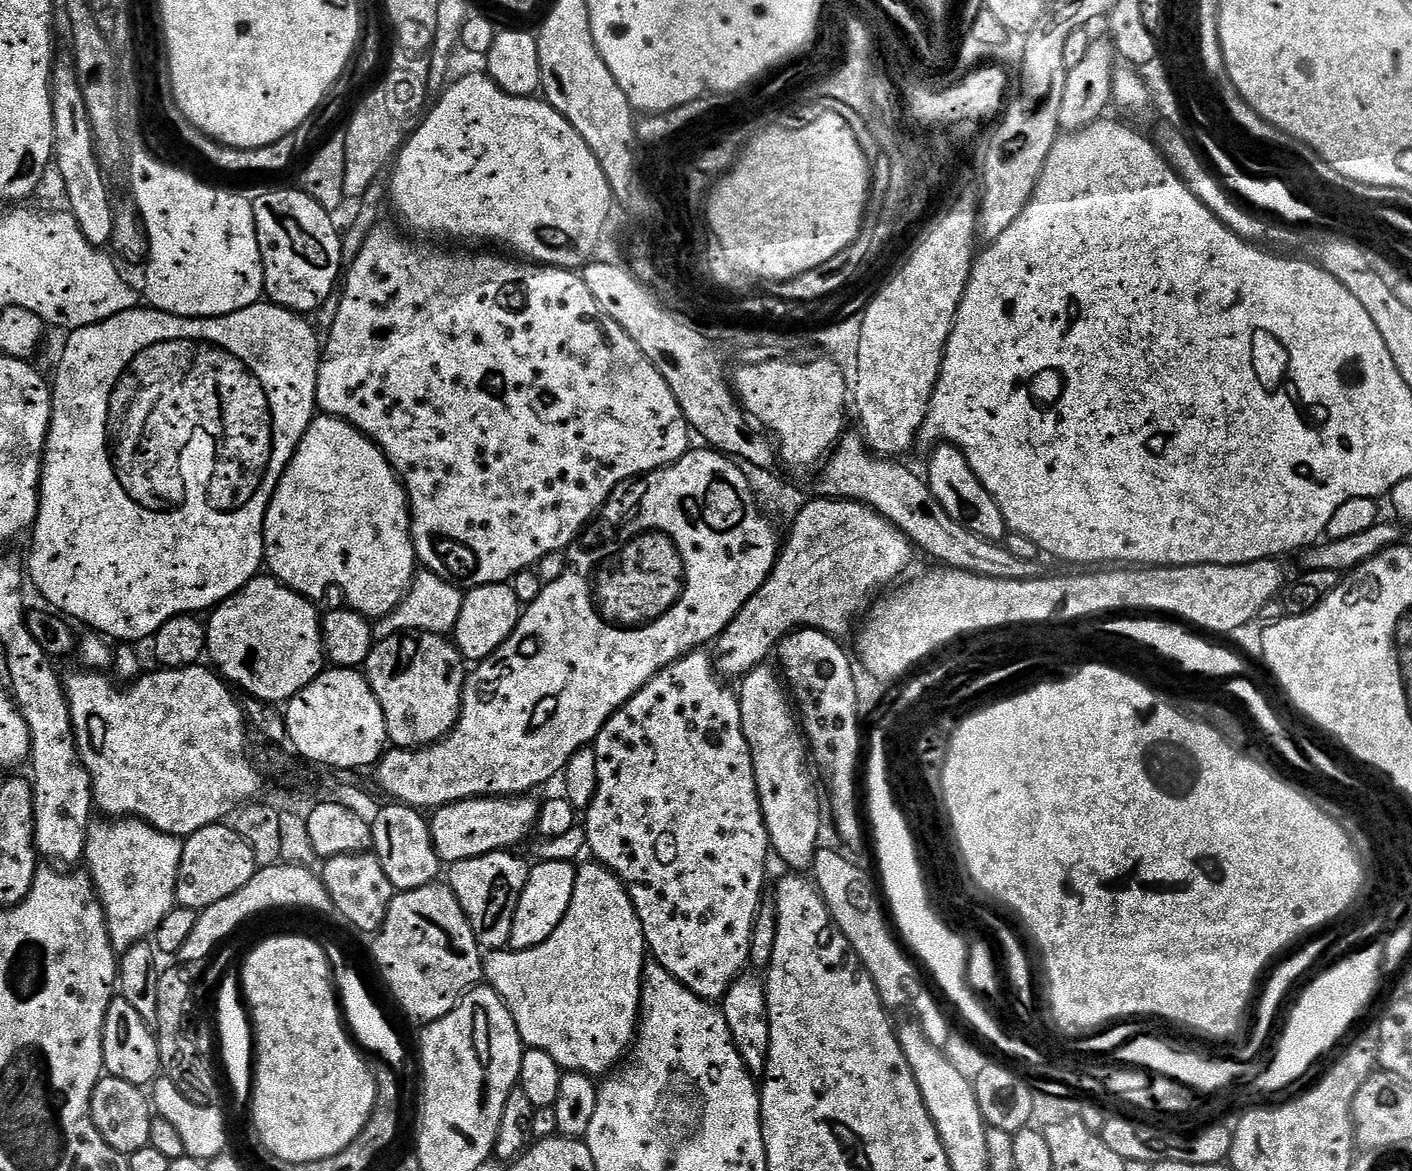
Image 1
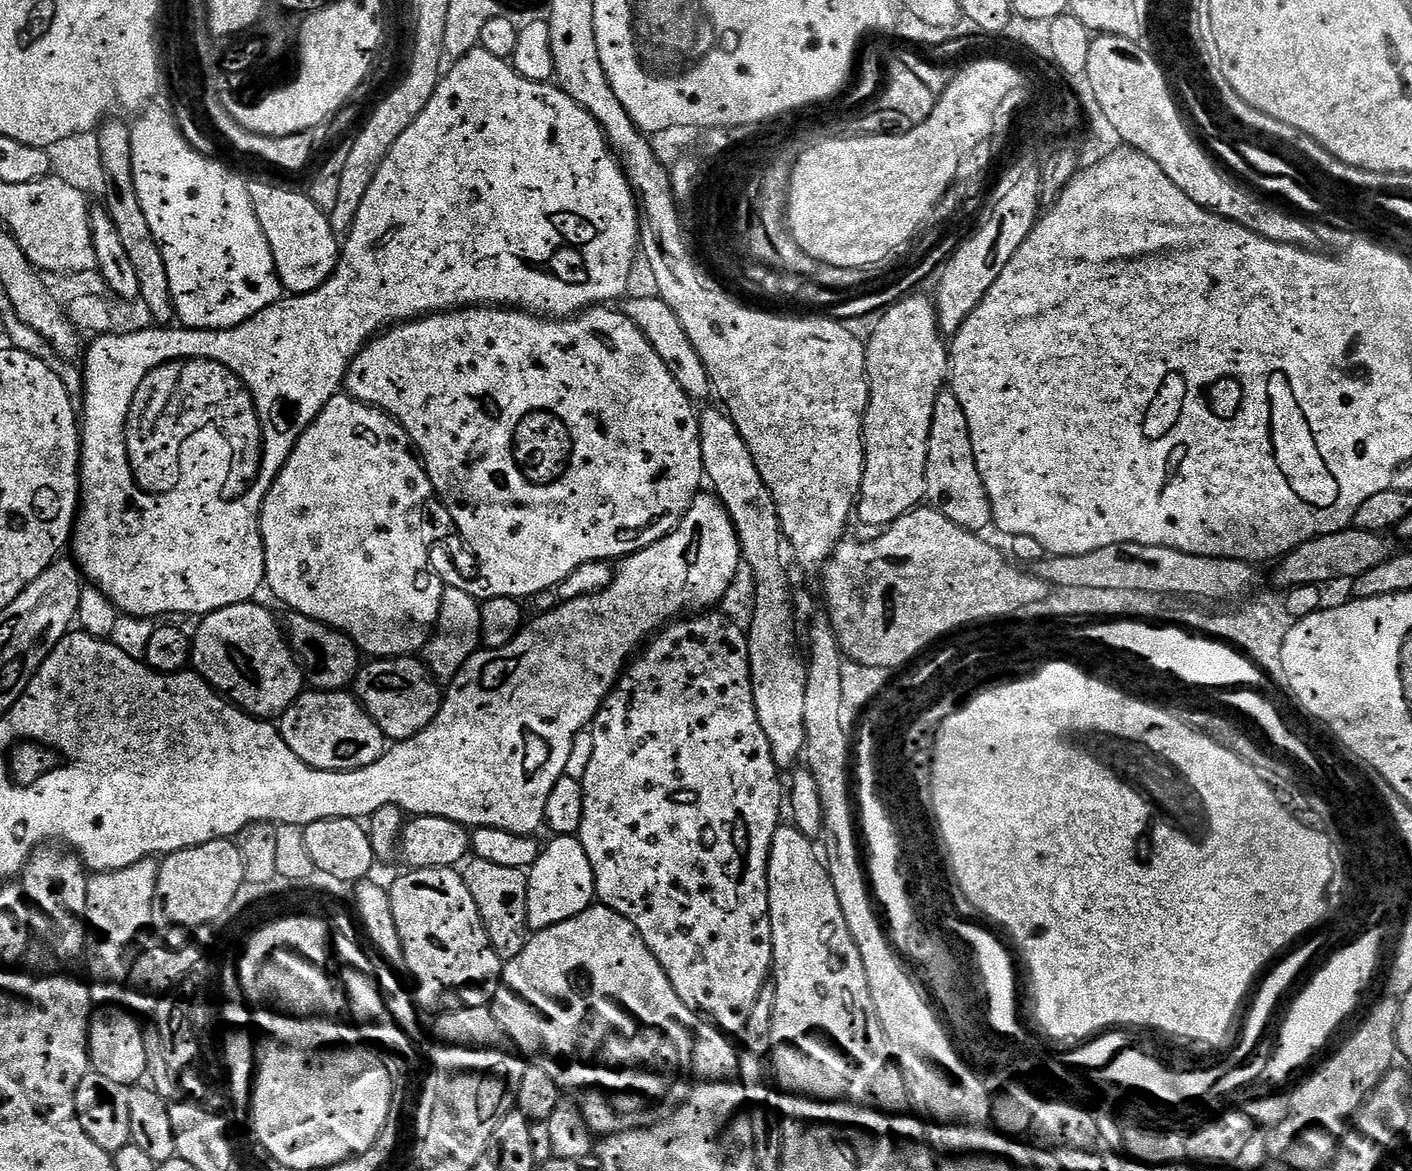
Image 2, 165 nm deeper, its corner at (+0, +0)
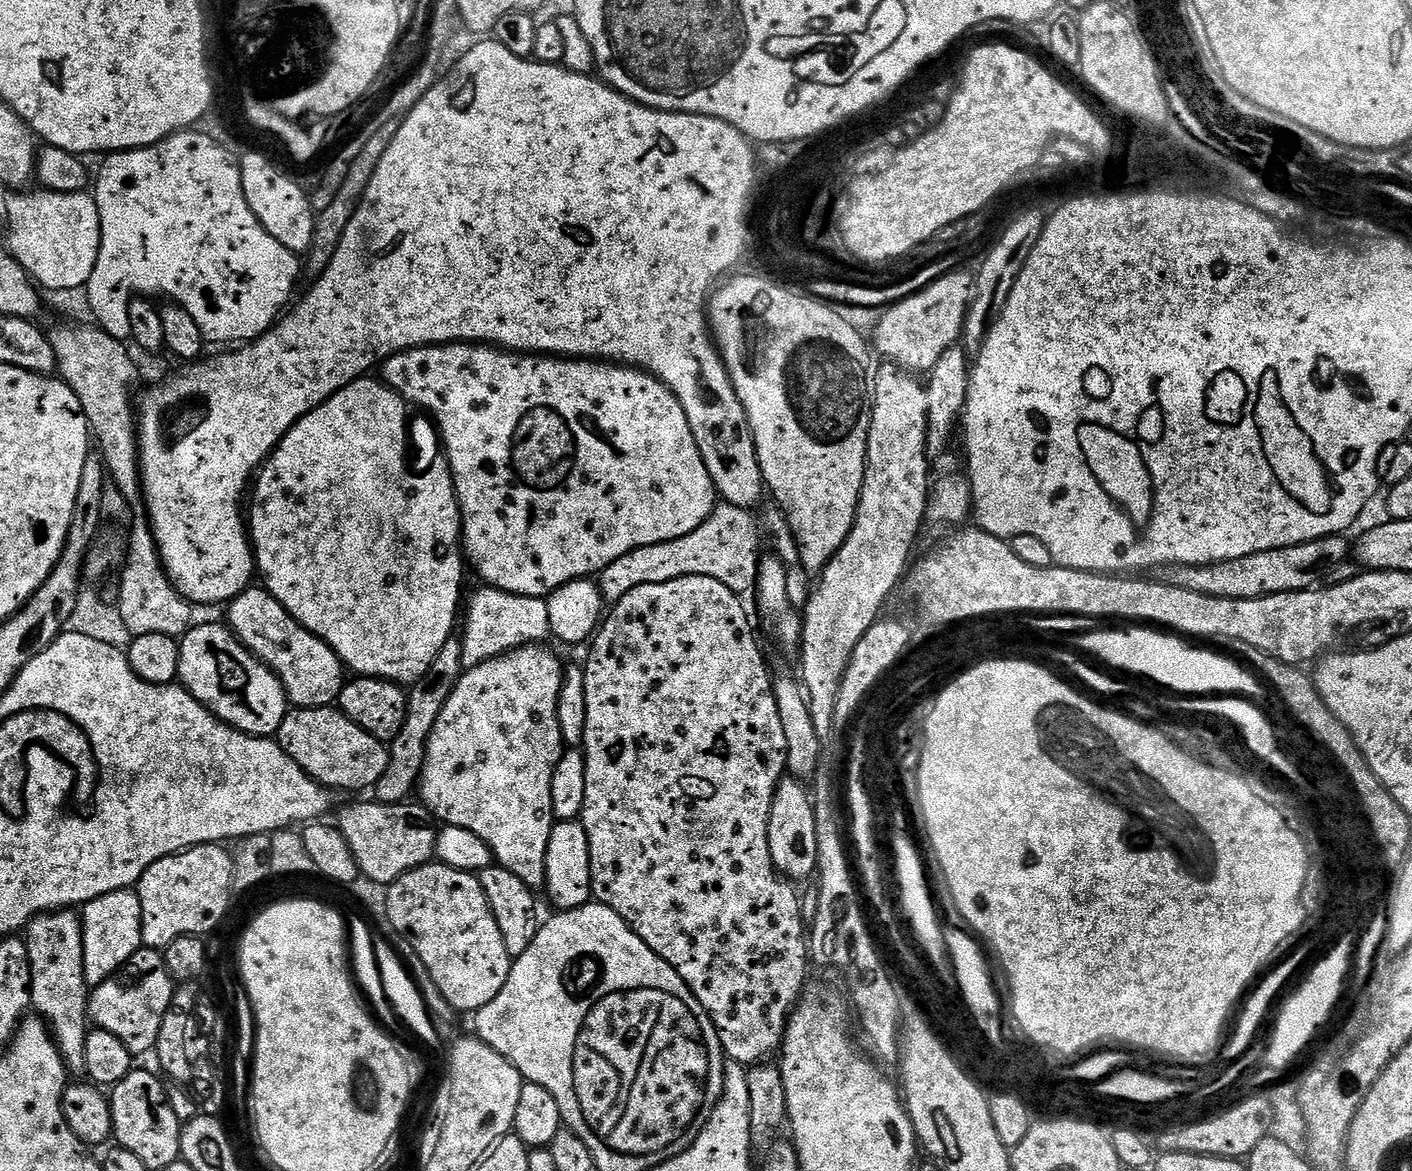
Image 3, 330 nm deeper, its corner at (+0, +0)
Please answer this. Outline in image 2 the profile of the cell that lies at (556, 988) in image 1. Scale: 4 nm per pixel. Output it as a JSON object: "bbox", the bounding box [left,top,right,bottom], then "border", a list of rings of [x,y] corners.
{"bbox":[490,906,696,1137],"border":[[[593,906],[566,922],[558,922],[558,926],[550,926],[541,932],[532,932],[525,939],[524,949],[515,953],[509,960],[512,961],[509,964],[507,961],[503,965],[500,985],[496,991],[496,997],[492,999],[490,1005],[492,1016],[498,1022],[500,1032],[507,1039],[509,1036],[517,1044],[515,1047],[521,1053],[533,1052],[534,1055],[540,1056],[538,1066],[546,1074],[550,1074],[550,1078],[554,1078],[557,1086],[565,1093],[570,1094],[571,1099],[576,1101],[576,1105],[582,1110],[586,1122],[597,1137],[613,1136],[635,1128],[649,1128],[650,1125],[657,1123],[658,1118],[667,1118],[673,1115],[677,1108],[688,1101],[690,1091],[688,1075],[690,1077],[693,1075],[696,1055],[696,1041],[692,1024],[694,1013],[684,1005],[682,998],[678,998],[670,978],[662,970],[662,966],[656,961],[654,954],[646,946],[646,942],[640,937],[631,920],[627,920],[625,916],[609,908]]]}

